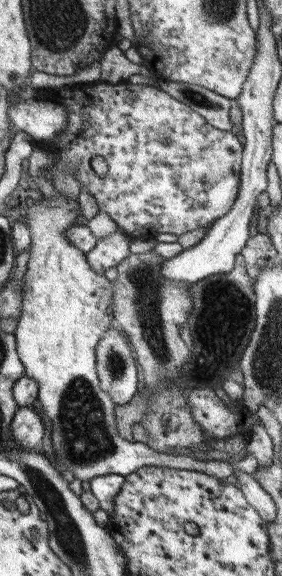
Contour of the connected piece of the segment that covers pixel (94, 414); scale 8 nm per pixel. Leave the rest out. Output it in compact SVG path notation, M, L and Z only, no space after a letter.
M37 195L33 204L29 206L25 215L25 224L31 234L31 258L23 280L23 306L18 319L16 336L17 350L20 359L24 361L27 369L25 375L32 378L38 384L38 399L41 402L45 416L52 420L51 439L53 449L57 456L57 463L63 467L63 471L71 471L75 479L91 481L97 476L107 474L119 474L127 478L145 467L166 467L183 471L205 473L226 480L234 474L235 470L242 470L253 475L257 470L257 460L249 455L241 459L241 462L227 461L203 461L195 460L191 456L171 456L159 453L149 448L145 443L126 441L117 434L117 422L115 422L115 402L100 385L97 374L97 357L95 354L100 338L106 334L113 311L111 310L111 282L107 277L101 278L92 265L88 263L86 253L73 243L65 239L66 230L73 224L73 220L79 216L80 208L76 201L69 199L46 198Z

